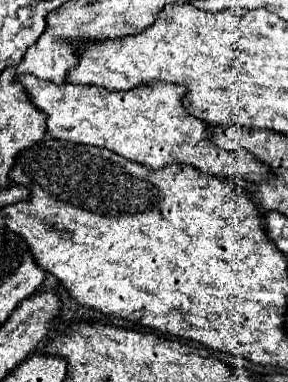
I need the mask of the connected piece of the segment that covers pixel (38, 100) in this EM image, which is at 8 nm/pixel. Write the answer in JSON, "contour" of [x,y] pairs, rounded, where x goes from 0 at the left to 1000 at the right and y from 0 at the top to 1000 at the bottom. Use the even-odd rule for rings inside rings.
{"contour":[[[63,196],[63,217],[97,243],[111,275],[160,296],[160,343],[188,364],[368,385],[514,442],[556,442],[569,432],[625,427],[667,432],[674,442],[694,442],[701,453],[743,463],[847,458],[868,474],[903,474],[931,458],[924,432],[910,432],[868,401],[806,401],[750,390],[729,374],[715,322],[660,306],[632,275],[632,249],[646,243],[632,223],[528,212],[521,223],[479,223],[479,233],[375,238],[326,223],[194,223],[118,196]]]}

